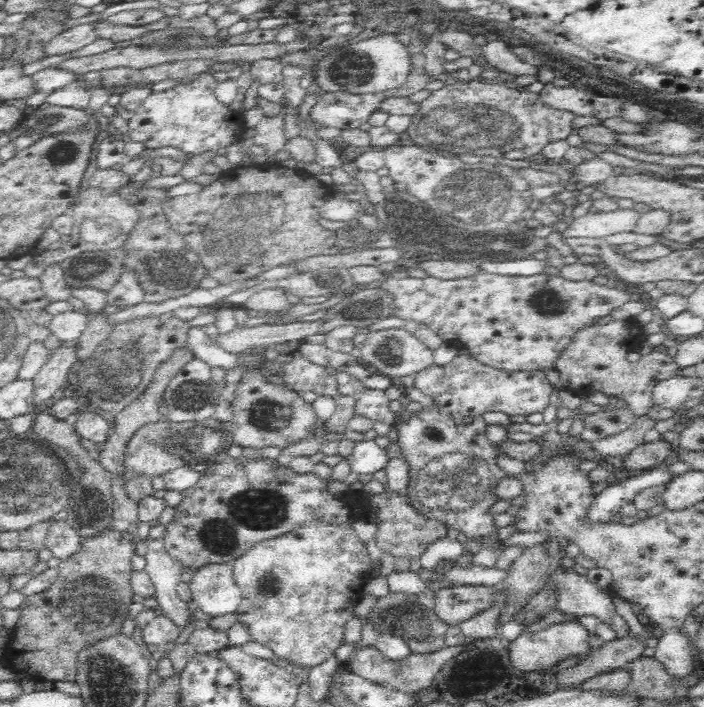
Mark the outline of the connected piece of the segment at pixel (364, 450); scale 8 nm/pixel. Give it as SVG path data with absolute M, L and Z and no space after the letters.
M362 440L355 443L354 450L348 456L352 471L359 475L374 474L386 466L389 456L388 448L378 446L376 440Z

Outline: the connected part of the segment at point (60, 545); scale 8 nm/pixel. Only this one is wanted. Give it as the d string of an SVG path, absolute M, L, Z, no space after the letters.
M51 521L45 538L45 548L50 550L51 558L66 560L80 550L83 540L65 521Z

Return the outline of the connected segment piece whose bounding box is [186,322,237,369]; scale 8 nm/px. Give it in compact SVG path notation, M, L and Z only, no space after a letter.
M195 322L188 323L186 330L187 348L194 354L205 357L210 363L210 366L222 366L222 368L233 368L237 365L236 355L219 353L212 345L210 337L207 336L202 326L197 326Z

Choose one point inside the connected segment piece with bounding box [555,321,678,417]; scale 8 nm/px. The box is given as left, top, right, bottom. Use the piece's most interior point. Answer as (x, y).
(596, 360)

